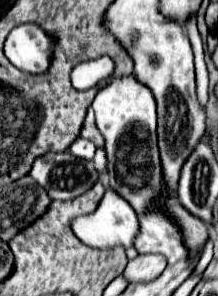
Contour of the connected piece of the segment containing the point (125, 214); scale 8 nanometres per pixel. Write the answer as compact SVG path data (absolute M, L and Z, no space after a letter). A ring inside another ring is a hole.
M107 189L99 207L89 213L89 215L79 215L71 221L71 229L77 235L79 241L83 241L87 247L93 249L113 249L113 247L133 247L135 237L139 235L139 221L137 221L137 213L133 211L133 207L125 201L119 199L119 195L115 195L115 191Z

